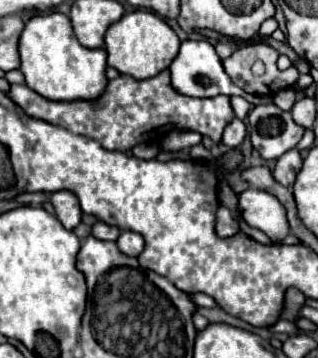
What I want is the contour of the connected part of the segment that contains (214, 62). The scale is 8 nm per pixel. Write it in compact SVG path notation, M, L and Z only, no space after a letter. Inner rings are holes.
M192 39L182 41L180 53L176 55L176 59L170 65L170 73L172 73L174 89L178 89L180 93L190 95L190 97L240 96L252 105L270 104L273 102L270 96L249 94L243 89L238 89L236 85L232 85L230 77L226 75L226 71L222 67L222 59L216 55L214 47L208 41L192 41Z

